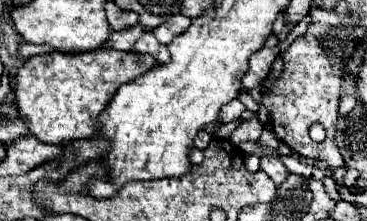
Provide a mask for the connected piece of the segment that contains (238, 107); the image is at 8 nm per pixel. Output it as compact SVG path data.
M236 98L236 100L228 102L226 106L222 106L222 110L220 110L220 114L218 114L216 122L218 122L218 124L228 124L228 122L236 120L242 112L244 112L244 104Z

